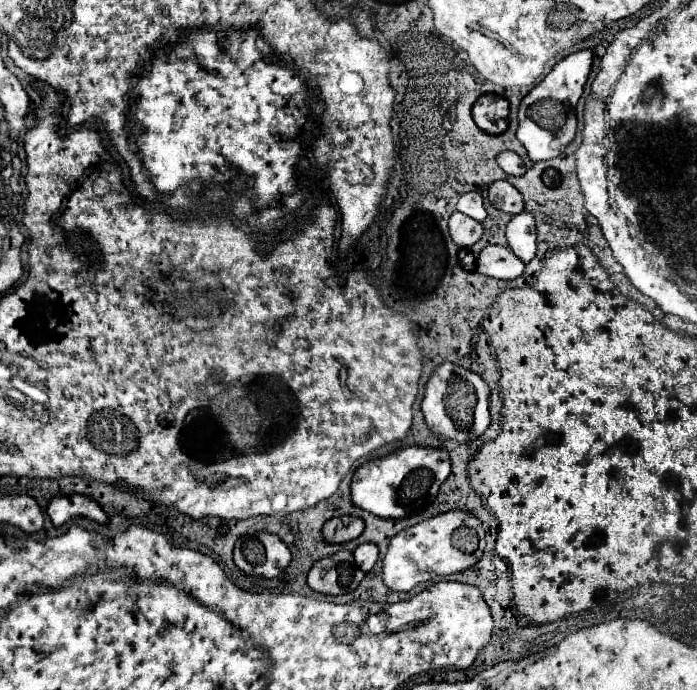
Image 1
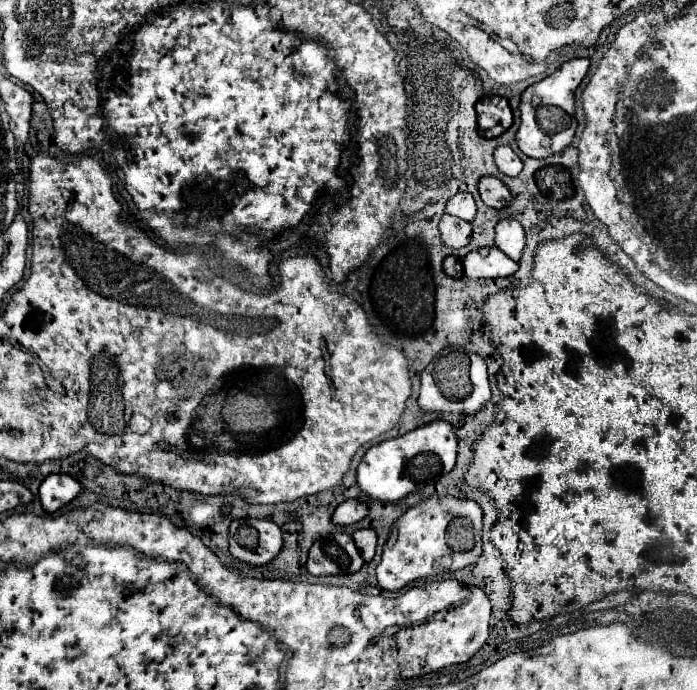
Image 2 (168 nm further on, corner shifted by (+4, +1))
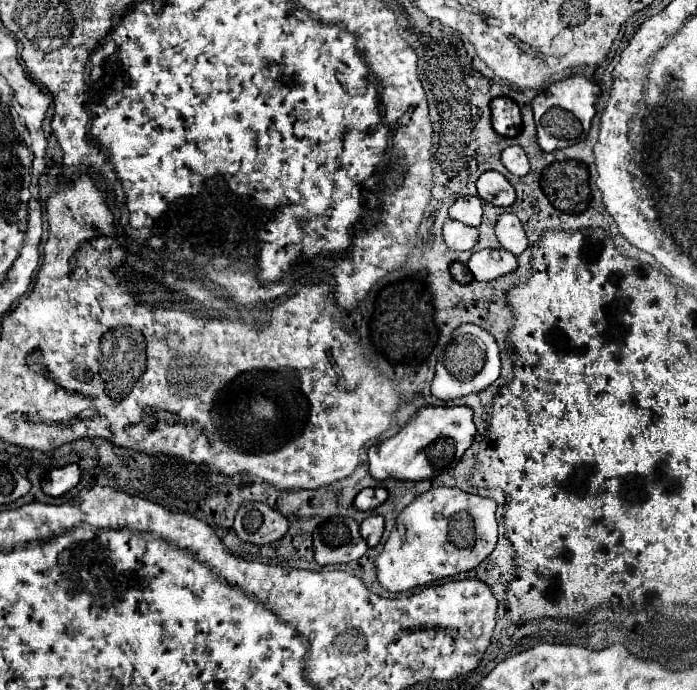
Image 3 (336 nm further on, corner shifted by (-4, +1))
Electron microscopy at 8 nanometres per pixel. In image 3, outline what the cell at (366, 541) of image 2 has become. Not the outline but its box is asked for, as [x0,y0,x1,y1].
[360,514,384,548]

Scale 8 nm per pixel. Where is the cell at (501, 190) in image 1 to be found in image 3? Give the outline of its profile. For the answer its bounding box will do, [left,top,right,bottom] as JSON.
[476,172,516,206]

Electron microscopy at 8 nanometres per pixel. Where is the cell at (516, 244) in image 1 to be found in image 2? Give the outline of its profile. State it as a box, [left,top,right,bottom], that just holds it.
[496,218,524,262]

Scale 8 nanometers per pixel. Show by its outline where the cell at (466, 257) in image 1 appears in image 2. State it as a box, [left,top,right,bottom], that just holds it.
[444,256,464,278]

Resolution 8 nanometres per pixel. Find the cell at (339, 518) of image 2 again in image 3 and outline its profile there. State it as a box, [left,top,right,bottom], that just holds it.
[354,488,388,510]

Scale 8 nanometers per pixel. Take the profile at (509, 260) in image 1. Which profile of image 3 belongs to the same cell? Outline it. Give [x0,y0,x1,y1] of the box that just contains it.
[468,248,516,282]

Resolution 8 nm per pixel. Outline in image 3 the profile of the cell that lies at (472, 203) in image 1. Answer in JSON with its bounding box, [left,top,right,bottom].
[450,196,482,226]

